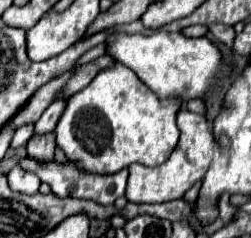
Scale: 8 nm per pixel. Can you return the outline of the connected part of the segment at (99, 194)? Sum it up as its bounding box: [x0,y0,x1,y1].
[19,157,127,205]

